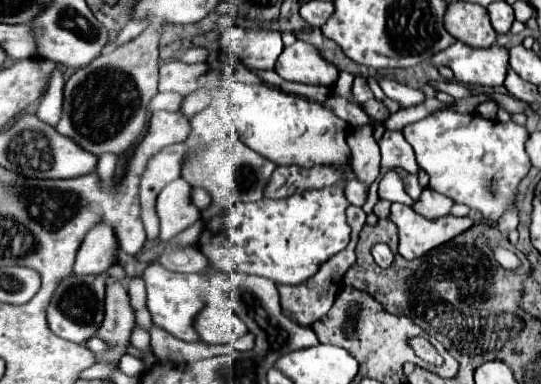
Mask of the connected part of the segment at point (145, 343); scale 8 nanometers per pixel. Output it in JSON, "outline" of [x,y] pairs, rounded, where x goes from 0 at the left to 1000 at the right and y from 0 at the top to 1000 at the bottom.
{"outline":[[[250,846],[246,862],[242,862],[242,893],[253,909],[275,909],[275,862],[268,862],[264,852]]]}

